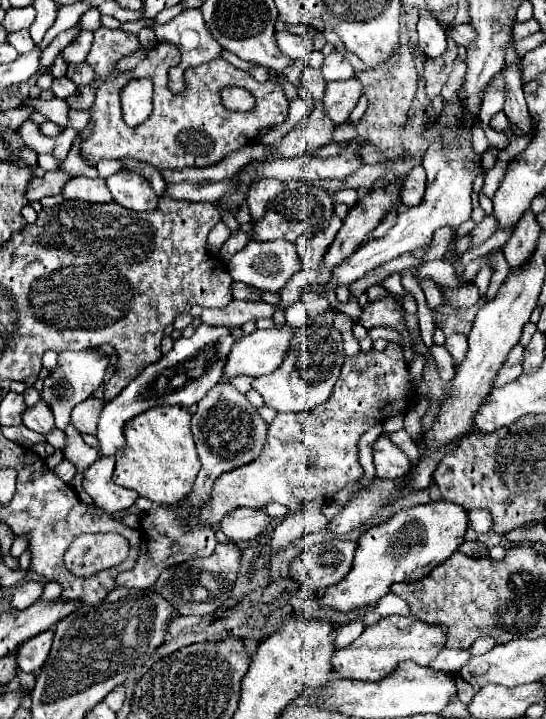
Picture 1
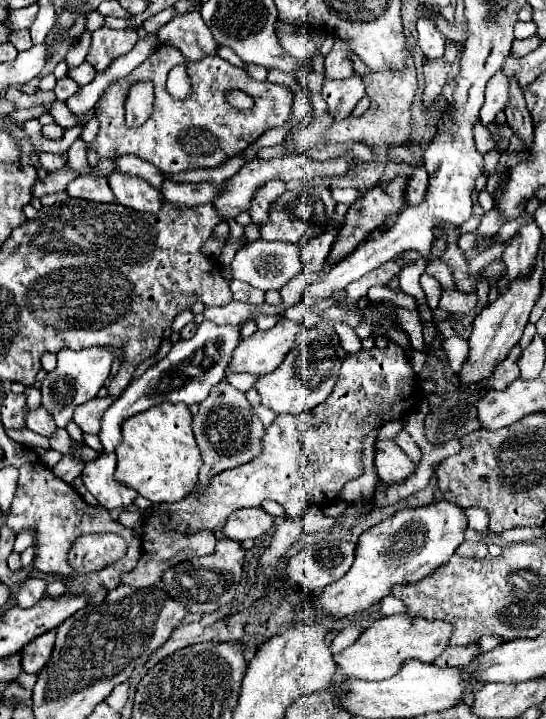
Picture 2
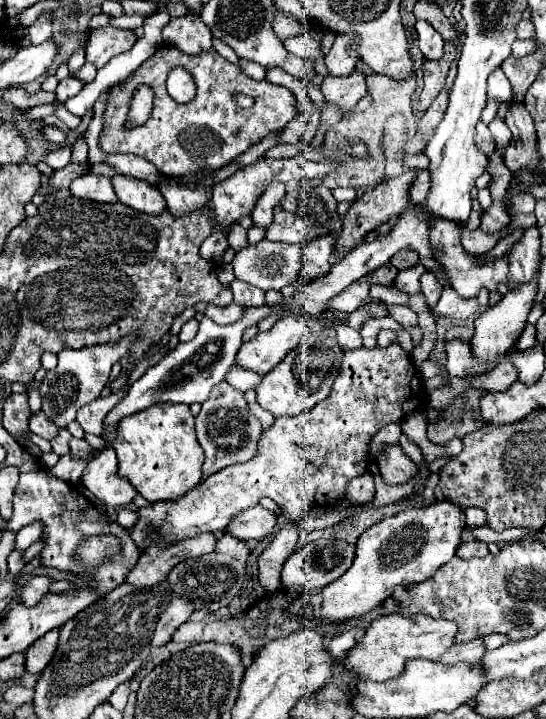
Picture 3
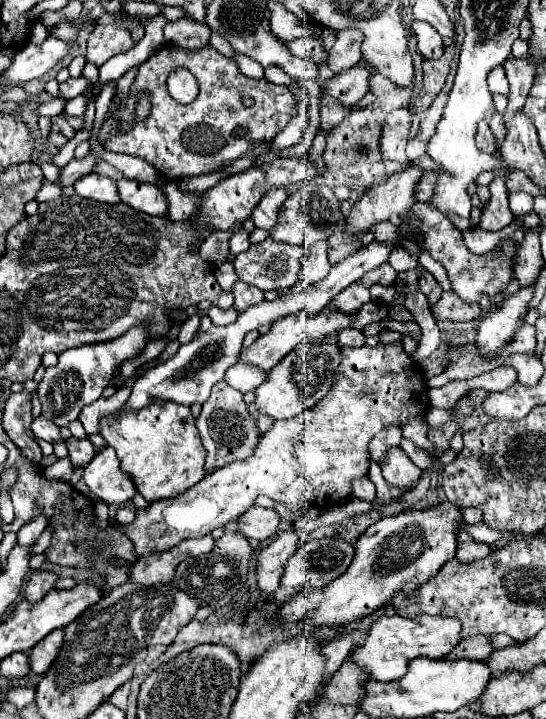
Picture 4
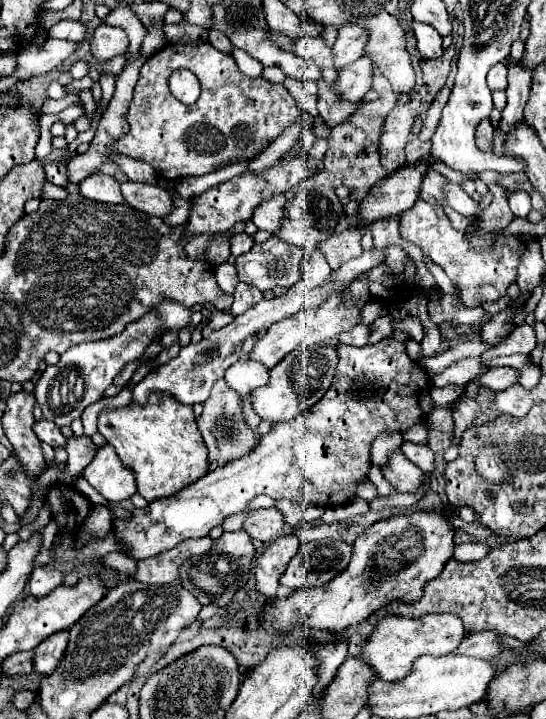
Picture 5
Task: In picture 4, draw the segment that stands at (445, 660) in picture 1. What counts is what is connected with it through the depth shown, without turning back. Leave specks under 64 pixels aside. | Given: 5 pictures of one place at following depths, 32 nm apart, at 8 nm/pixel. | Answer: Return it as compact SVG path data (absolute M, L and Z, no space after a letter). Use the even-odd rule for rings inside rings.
M480 634L480 636L474 636L474 638L468 638L460 644L456 644L456 648L452 652L448 652L444 658L446 660L462 660L462 658L468 658L468 660L484 660L488 654L492 652L490 648L490 638Z

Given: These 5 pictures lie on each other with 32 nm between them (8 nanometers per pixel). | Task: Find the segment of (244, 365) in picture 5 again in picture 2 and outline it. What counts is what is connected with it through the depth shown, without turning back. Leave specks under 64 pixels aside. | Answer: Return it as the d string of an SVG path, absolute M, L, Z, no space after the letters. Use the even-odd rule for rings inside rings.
M228 374L226 380L228 380L234 388L238 388L240 392L248 392L248 390L252 388L256 376L250 376L250 374Z

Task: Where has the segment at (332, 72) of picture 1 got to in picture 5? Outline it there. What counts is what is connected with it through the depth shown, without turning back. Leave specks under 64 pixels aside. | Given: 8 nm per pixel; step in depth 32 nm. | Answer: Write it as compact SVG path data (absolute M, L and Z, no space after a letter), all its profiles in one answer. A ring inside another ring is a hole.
M344 24L338 30L338 38L332 46L332 54L334 54L334 70L346 68L348 64L352 64L354 60L358 60L364 52L364 44L366 44L368 36L366 32L356 26L356 24Z

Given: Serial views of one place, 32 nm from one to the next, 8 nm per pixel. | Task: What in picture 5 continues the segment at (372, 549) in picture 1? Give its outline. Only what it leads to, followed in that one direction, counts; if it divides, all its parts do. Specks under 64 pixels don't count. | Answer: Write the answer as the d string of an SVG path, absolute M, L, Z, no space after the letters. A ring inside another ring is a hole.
M446 506L446 510L440 512L412 512L412 514L402 514L402 516L390 516L384 518L370 528L366 528L354 542L354 552L352 560L346 566L342 574L332 578L328 584L320 588L302 588L294 592L290 598L284 600L274 600L266 608L266 620L264 626L270 632L286 632L294 628L296 624L306 624L312 626L314 630L330 630L330 632L342 632L350 624L358 624L366 620L372 612L388 606L394 598L402 600L418 600L422 596L422 586L436 578L444 564L454 556L454 506Z

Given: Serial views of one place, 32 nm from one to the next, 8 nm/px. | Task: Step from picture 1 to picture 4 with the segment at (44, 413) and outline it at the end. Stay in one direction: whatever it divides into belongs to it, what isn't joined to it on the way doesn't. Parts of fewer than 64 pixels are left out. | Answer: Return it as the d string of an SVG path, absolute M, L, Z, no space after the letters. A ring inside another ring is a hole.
M42 414L38 418L32 420L32 432L34 436L46 440L46 442L54 442L54 440L60 440L60 430L56 424L52 424L50 420L46 420Z

